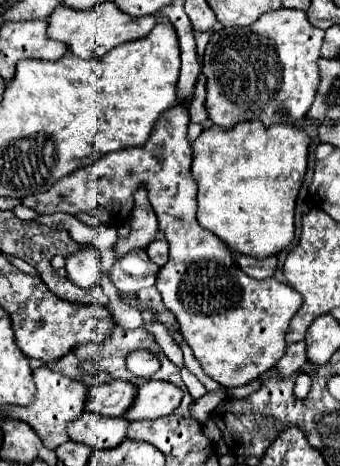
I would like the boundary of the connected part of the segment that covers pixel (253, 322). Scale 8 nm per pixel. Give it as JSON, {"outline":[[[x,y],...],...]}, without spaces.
{"outline":[[[181,101],[169,111],[161,113],[157,119],[157,125],[153,127],[153,133],[149,141],[141,147],[131,147],[131,149],[121,149],[113,151],[109,155],[99,157],[93,165],[81,167],[75,173],[67,175],[65,179],[59,179],[49,191],[31,195],[23,199],[25,207],[31,207],[39,213],[69,213],[69,215],[79,215],[79,213],[91,213],[95,215],[103,225],[119,225],[123,219],[131,215],[133,209],[133,193],[145,185],[151,207],[157,213],[159,219],[159,229],[165,233],[169,241],[169,261],[161,267],[159,277],[157,277],[157,287],[163,297],[163,305],[175,315],[183,339],[189,343],[193,349],[195,357],[203,365],[205,373],[215,379],[223,387],[239,387],[247,385],[253,379],[257,379],[261,373],[267,369],[275,367],[281,355],[285,353],[285,333],[289,327],[291,317],[299,311],[303,299],[301,295],[279,281],[265,279],[251,279],[249,275],[241,273],[229,255],[229,249],[207,229],[203,229],[197,223],[197,183],[191,175],[191,145],[187,141],[187,125],[189,125],[189,113],[187,113],[187,103]]]}

